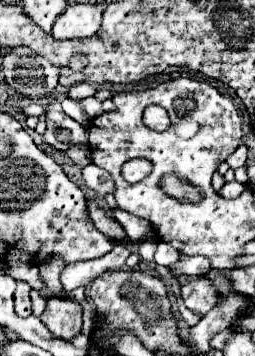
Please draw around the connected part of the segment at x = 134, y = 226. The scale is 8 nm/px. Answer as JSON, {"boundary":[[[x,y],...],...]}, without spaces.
{"boundary":[[[119,208],[115,209],[114,218],[122,224],[122,228],[126,230],[126,234],[128,234],[128,238],[130,240],[140,240],[152,226],[150,226],[150,222],[148,220],[142,220],[142,218],[136,218],[136,216],[132,216],[132,214],[128,214],[128,212],[124,212]]]}

